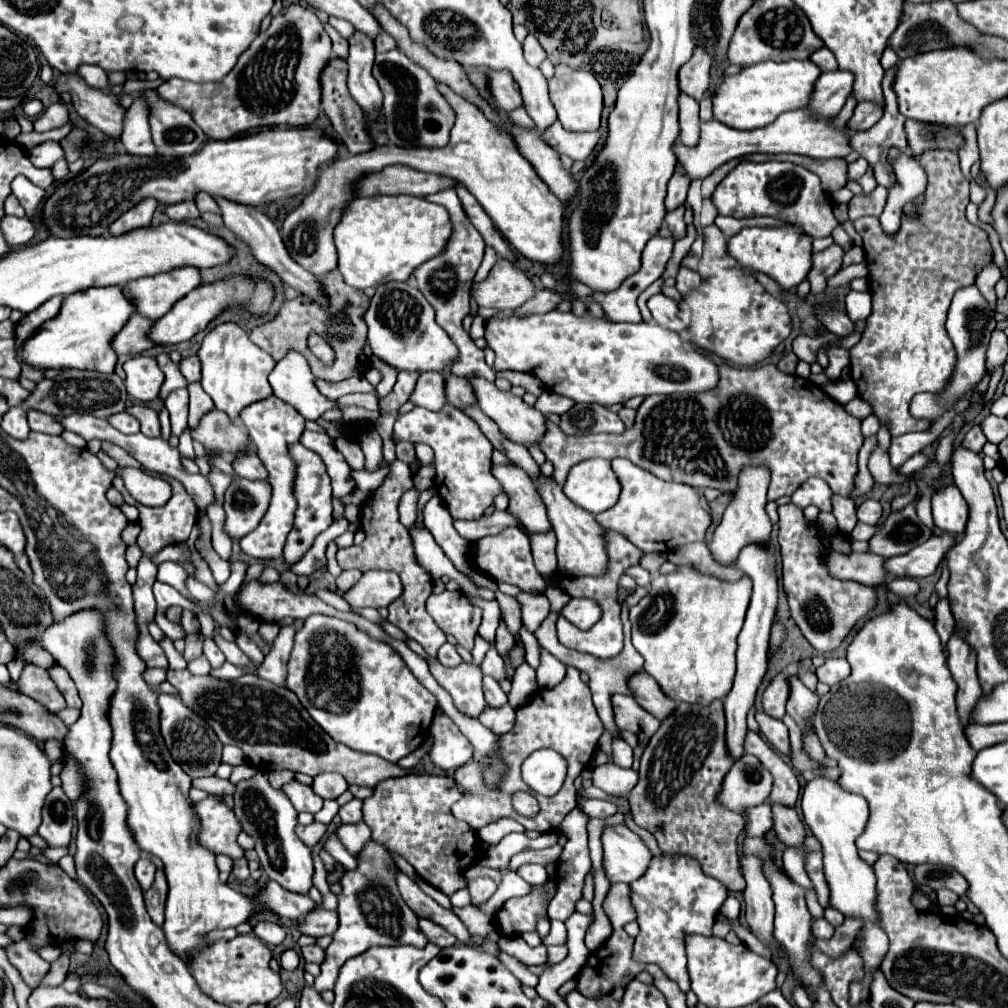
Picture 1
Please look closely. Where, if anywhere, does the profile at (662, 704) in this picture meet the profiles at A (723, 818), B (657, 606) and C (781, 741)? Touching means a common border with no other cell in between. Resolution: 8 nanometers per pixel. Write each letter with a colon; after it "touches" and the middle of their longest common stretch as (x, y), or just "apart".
A: touches (670, 714)
B: touches (660, 686)
C: apart

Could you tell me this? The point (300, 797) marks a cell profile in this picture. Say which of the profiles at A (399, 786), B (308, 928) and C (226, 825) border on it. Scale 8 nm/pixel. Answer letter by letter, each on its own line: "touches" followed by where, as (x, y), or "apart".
A: apart
B: apart
C: apart

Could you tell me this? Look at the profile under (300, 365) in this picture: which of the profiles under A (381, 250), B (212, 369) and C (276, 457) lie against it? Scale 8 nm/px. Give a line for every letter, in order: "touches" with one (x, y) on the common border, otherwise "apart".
A: apart
B: touches (268, 380)
C: touches (290, 405)

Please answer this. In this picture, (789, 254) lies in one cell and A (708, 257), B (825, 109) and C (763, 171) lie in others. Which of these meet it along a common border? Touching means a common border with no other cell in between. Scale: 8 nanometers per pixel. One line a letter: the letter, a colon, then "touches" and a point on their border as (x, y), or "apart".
A: touches (729, 253)
B: apart
C: touches (801, 228)

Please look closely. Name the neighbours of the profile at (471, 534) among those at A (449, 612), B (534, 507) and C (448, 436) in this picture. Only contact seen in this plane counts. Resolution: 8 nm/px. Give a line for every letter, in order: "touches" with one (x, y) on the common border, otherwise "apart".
A: apart
B: touches (517, 518)
C: touches (468, 519)

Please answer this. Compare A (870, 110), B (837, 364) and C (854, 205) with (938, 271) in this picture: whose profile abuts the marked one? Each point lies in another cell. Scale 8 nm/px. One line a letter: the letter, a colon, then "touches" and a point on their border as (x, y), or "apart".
A: apart
B: touches (849, 358)
C: touches (864, 216)

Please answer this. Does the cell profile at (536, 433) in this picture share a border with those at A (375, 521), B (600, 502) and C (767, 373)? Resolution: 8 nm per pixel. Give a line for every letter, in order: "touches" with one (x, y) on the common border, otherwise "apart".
A: apart
B: apart
C: touches (544, 432)

